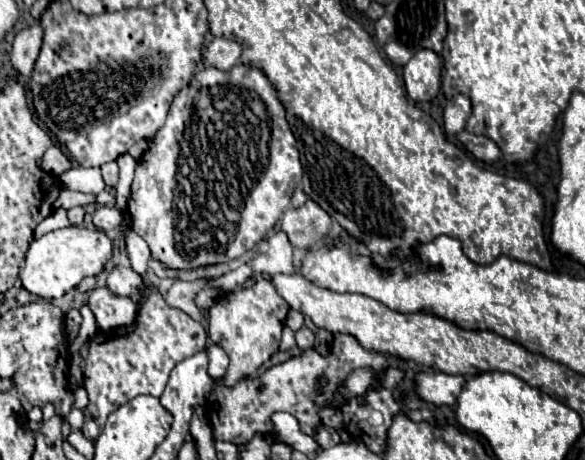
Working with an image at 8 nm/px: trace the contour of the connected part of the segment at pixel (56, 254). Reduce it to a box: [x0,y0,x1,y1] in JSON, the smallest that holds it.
[19,226,111,300]

